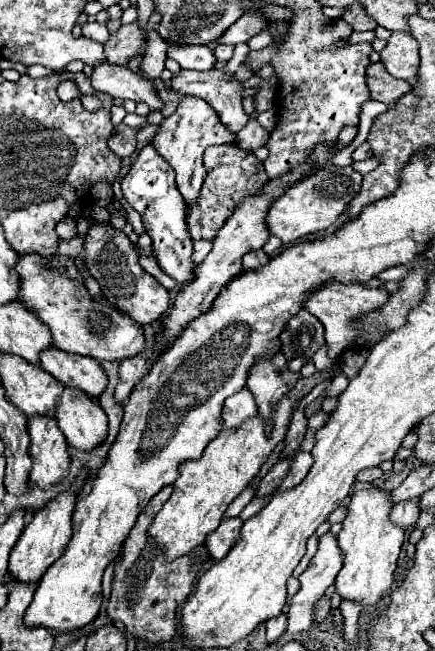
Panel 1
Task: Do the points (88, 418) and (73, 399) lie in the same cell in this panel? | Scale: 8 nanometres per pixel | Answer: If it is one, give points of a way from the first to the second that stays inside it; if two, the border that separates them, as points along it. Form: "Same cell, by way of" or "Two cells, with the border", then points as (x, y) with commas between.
Same cell, by way of (80, 409)

